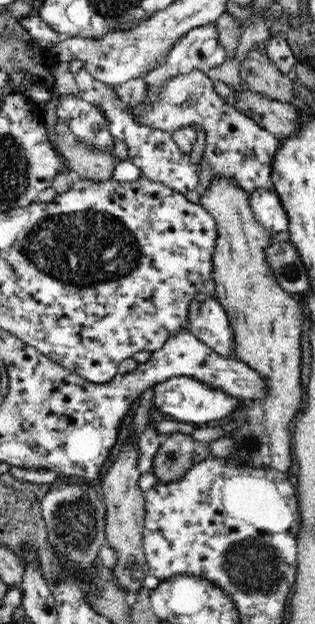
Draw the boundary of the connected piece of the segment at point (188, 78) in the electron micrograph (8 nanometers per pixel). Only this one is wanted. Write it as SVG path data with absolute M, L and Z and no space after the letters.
M202 70L171 77L164 87L159 89L159 98L149 101L149 83L145 76L133 77L114 88L114 92L133 112L133 119L144 126L159 129L171 134L179 128L193 127L205 129L205 153L203 160L211 166L215 176L232 181L253 193L257 189L274 190L272 175L275 157L281 149L280 139L256 121L247 117L237 107L227 105L215 91L211 78Z

